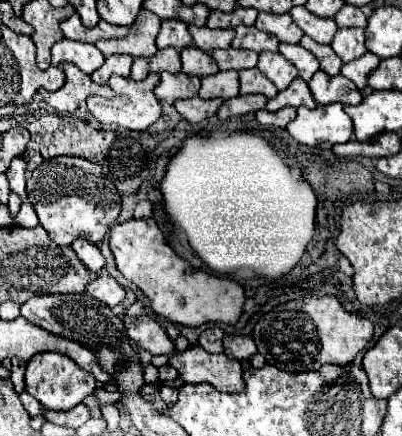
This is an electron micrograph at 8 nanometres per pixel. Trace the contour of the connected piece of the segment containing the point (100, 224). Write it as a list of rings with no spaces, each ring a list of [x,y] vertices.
[[[58,156],[44,162],[34,172],[28,172],[26,190],[42,228],[58,246],[70,246],[76,238],[88,238],[98,246],[120,214],[120,196],[114,184],[98,164],[84,158]]]

